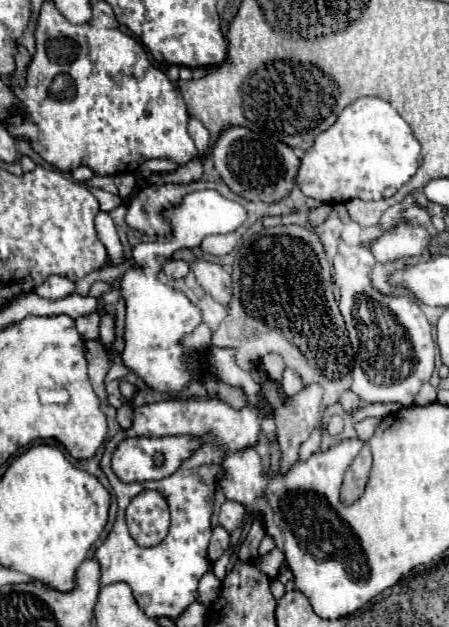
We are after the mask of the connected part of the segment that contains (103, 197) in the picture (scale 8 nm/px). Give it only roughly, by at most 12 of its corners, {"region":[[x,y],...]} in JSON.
{"region":[[93,188],[99,206],[105,212],[125,202],[119,194]]}

